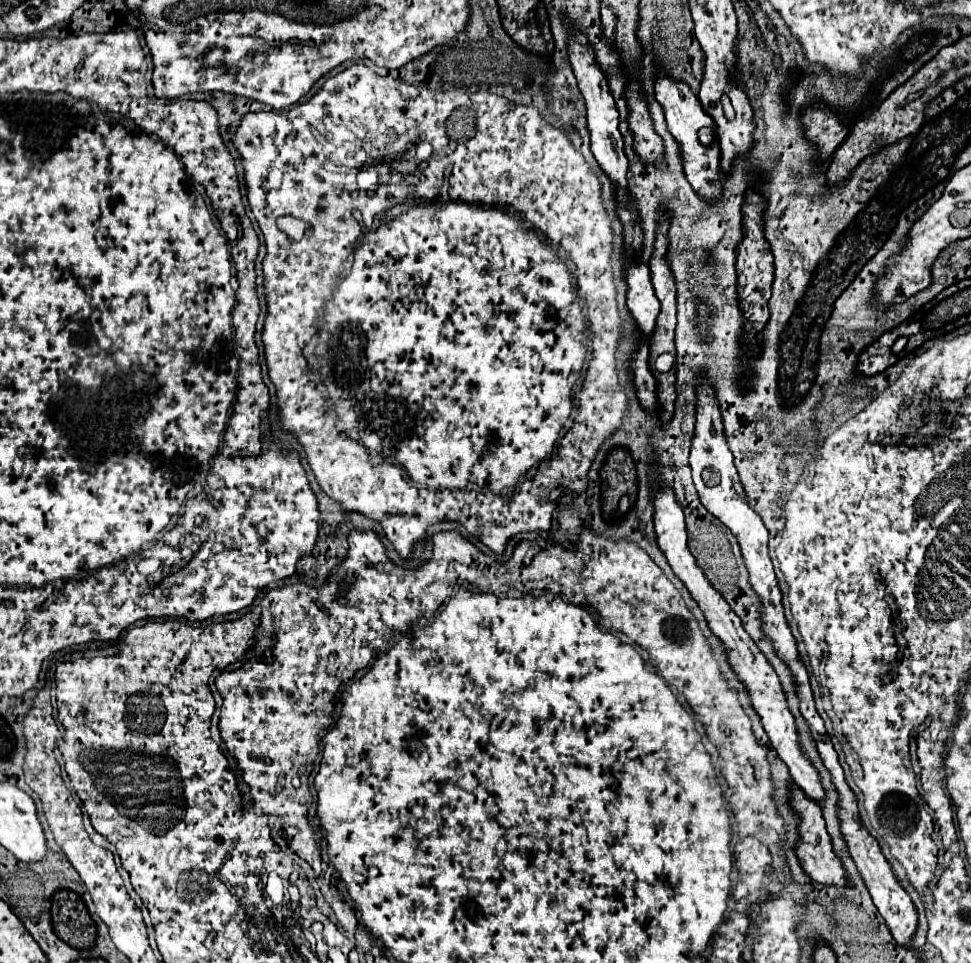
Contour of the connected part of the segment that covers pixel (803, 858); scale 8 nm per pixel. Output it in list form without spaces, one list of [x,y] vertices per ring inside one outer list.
[[[792,785],[792,809],[802,817],[800,825],[798,825],[798,831],[800,831],[800,845],[796,847],[796,855],[800,859],[800,865],[802,869],[818,883],[822,885],[830,885],[830,887],[842,887],[842,889],[852,889],[850,885],[850,879],[846,877],[846,871],[844,871],[844,865],[840,861],[840,857],[836,857],[834,849],[832,849],[832,841],[830,841],[830,835],[824,827],[824,819],[822,819],[822,809],[816,801],[808,799],[796,785]]]

